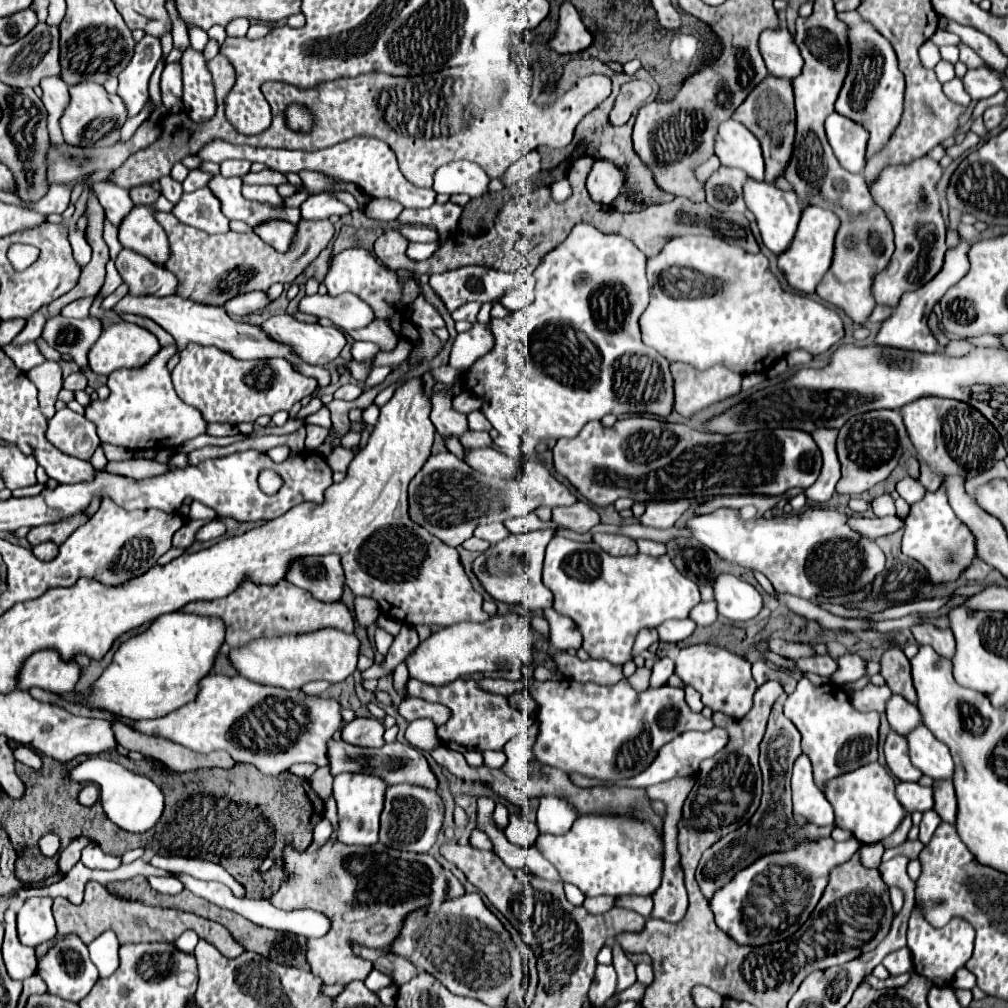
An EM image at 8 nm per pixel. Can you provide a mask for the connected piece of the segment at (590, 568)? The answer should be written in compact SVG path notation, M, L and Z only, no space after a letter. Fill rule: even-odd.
M554 537L546 547L542 581L554 593L554 609L570 617L582 629L582 649L590 655L590 659L606 659L614 665L624 665L626 661L630 661L630 651L640 629L658 627L668 619L684 619L688 617L690 607L700 603L698 585L686 579L670 563L668 555L648 557L638 553L632 557L612 557L596 543L578 543L566 537Z

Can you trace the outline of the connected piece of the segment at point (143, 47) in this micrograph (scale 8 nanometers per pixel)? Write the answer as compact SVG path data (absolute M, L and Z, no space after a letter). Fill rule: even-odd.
M144 35L142 41L136 43L134 57L126 65L126 69L118 75L118 95L126 101L130 109L130 117L138 115L148 101L148 81L154 73L158 61L162 59L160 39L152 35Z

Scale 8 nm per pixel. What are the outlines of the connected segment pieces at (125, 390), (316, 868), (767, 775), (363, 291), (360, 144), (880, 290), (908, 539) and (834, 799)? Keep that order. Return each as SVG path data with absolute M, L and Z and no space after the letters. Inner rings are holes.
M166 345L154 355L148 363L136 369L120 369L110 373L108 377L108 387L110 387L110 397L106 401L92 401L86 407L86 419L90 419L96 425L96 433L102 443L112 443L118 447L126 447L130 451L138 449L150 449L150 447L180 447L184 441L194 439L206 431L206 421L202 419L200 411L186 405L174 391L170 371L166 363L170 361L172 355L178 353L178 345Z
M328 839L322 847L318 845L310 845L304 851L296 851L290 843L284 847L282 851L282 861L284 861L284 871L286 871L286 879L280 885L278 893L270 897L270 903L282 911L294 911L294 909L314 909L324 913L330 919L330 931L324 937L318 939L308 939L306 941L306 961L310 965L310 971L314 977L320 977L322 983L326 985L346 985L353 981L364 981L369 972L376 967L378 971L392 975L396 979L398 985L406 983L410 977L414 977L418 971L416 967L408 961L402 959L400 955L392 955L386 951L370 951L372 949L384 949L386 945L390 945L400 927L402 927L402 919L418 909L418 907L426 907L434 901L442 903L446 899L454 899L458 895L464 895L464 887L460 885L460 881L446 869L442 869L432 855L424 855L424 853L404 853L404 851L396 851L386 847L384 843L376 843L372 847L350 847L344 843L336 843L332 839ZM350 943L360 943L364 947L352 947Z
M756 661L752 665L752 675L774 675L770 679L778 679L786 693L782 699L778 699L774 703L770 719L768 719L766 735L760 743L760 769L762 769L762 777L764 777L764 795L762 795L762 803L760 803L758 811L754 813L754 817L744 827L736 829L734 833L728 833L726 837L718 839L710 849L706 849L702 859L700 859L700 865L696 869L696 881L698 881L706 899L710 899L710 895L714 895L714 891L718 887L726 885L728 879L732 879L748 863L754 863L758 857L774 853L778 849L788 849L792 845L794 837L804 835L808 839L820 839L820 837L830 837L830 831L834 829L834 827L806 825L802 831L796 831L796 827L792 823L790 771L792 771L792 765L798 759L798 755L802 755L802 749L800 749L800 731L794 727L794 723L788 717L784 717L782 705L784 705L788 693L792 693L796 689L796 679L790 677L790 673L786 673L784 669L772 669L764 661ZM782 827L786 827L790 835L784 835Z
M346 249L332 257L328 273L324 277L324 285L328 287L328 295L354 293L374 311L374 319L386 319L390 329L398 339L406 339L412 343L412 351L408 355L412 365L420 365L424 361L434 359L442 351L442 341L434 335L434 329L444 327L444 319L434 309L430 301L426 301L420 285L414 279L406 279L400 283L398 273L384 267L370 251L366 249Z
M352 137L348 141L338 143L336 147L322 149L316 153L308 151L290 151L290 149L258 149L258 147L242 147L242 145L230 145L228 141L210 141L198 151L198 157L202 161L214 161L222 163L226 159L246 159L250 163L262 163L270 169L282 171L282 173L300 173L300 171L320 171L324 175L334 175L340 181L356 183L360 189L364 189L370 197L388 197L398 203L402 203L406 209L422 209L430 207L434 203L436 193L432 189L420 189L404 179L404 175L398 169L398 161L394 151L376 137Z
M920 157L908 165L884 167L878 173L876 181L868 185L868 191L874 203L884 209L896 235L896 251L888 267L880 271L872 281L870 291L872 291L876 305L888 305L894 309L902 293L920 289L942 269L944 253L946 253L946 243L944 243L946 225L940 213L940 203L938 203L938 193L936 193L936 183L940 175L942 175L942 167L938 165L938 161ZM922 201L924 205L928 205L926 209L918 207Z
M942 487L936 493L926 493L922 501L912 505L910 515L906 517L902 553L922 563L928 569L930 579L934 579L934 583L954 581L970 565L972 557L976 555L974 535L970 535L970 529L958 521Z
M878 761L850 771L848 775L840 775L838 779L832 779L824 789L824 795L834 807L836 827L852 831L854 837L864 845L886 839L890 833L894 833L904 817L904 809L894 795L894 779Z

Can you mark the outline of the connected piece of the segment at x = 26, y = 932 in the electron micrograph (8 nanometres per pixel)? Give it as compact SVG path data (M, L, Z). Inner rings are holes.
M34 897L22 905L18 911L18 937L28 947L36 947L56 937L52 899Z

